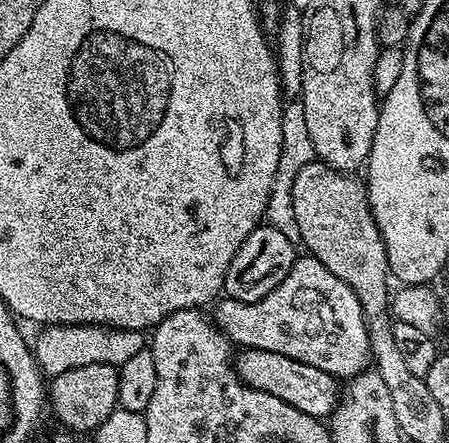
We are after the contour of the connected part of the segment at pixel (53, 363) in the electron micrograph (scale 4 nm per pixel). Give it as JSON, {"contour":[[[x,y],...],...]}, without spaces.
{"contour":[[[53,325],[44,326],[43,331],[33,339],[35,361],[39,364],[39,370],[44,376],[54,377],[65,373],[69,369],[81,369],[81,365],[101,365],[102,363],[120,364],[129,361],[133,353],[141,353],[145,350],[145,335],[142,331],[130,331],[129,329],[117,329],[116,327],[94,327],[93,325]]]}

